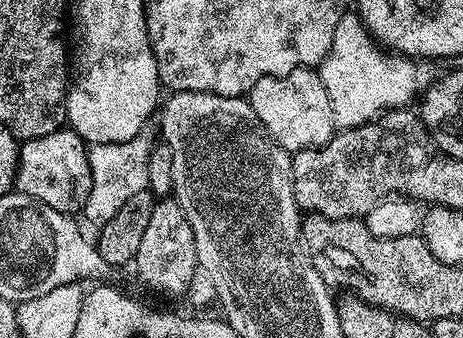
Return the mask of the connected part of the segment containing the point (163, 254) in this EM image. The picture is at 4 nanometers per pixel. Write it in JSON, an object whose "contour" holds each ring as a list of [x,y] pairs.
{"contour":[[[170,197],[155,202],[147,230],[140,239],[140,251],[136,251],[132,262],[141,285],[154,293],[185,294],[197,266],[195,235],[183,209]]]}

